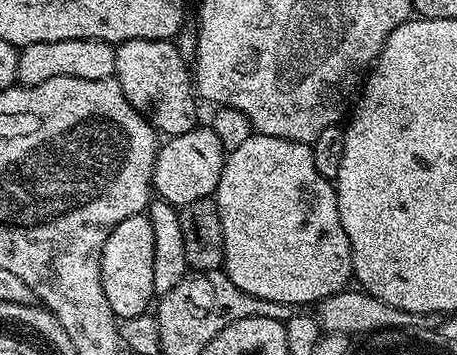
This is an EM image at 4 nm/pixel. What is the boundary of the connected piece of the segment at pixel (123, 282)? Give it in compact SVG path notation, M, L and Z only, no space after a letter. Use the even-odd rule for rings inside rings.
M145 213L128 216L128 220L120 220L120 224L112 228L102 253L102 287L115 318L140 316L151 309L156 298L152 288L153 255L152 224Z

